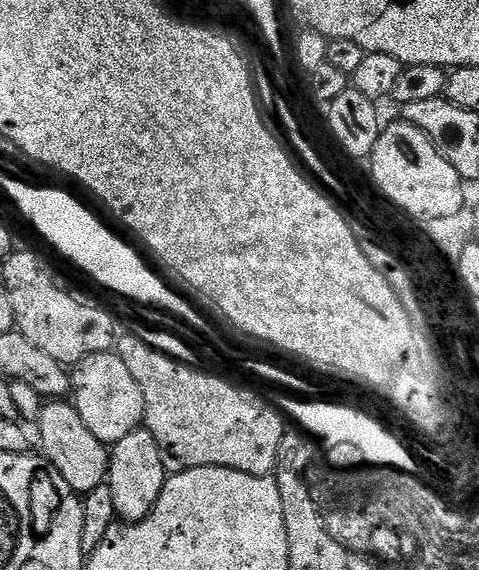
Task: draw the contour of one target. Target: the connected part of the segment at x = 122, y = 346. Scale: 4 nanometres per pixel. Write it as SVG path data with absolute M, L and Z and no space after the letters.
M134 333L115 343L116 354L139 381L145 402L144 430L150 431L165 457L166 472L193 467L226 467L248 475L272 476L277 469L276 450L281 424L262 408L245 404L239 395L217 380L204 379L154 354L151 344Z

